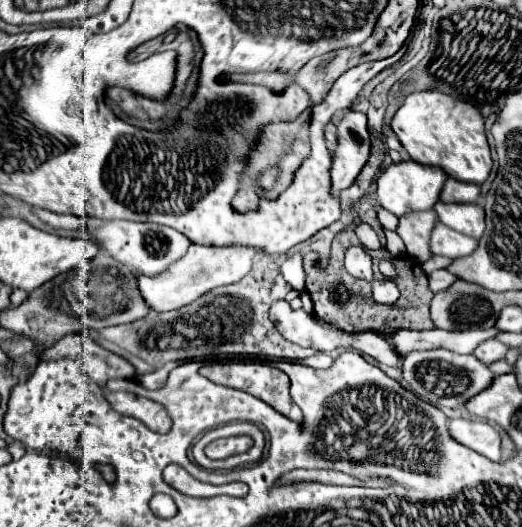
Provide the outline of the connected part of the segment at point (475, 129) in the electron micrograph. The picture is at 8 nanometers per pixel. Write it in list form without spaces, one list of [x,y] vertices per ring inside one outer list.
[[[439,91],[411,93],[391,123],[409,157],[421,165],[437,165],[457,181],[481,185],[493,167],[485,137],[485,117],[473,103],[453,99]]]

